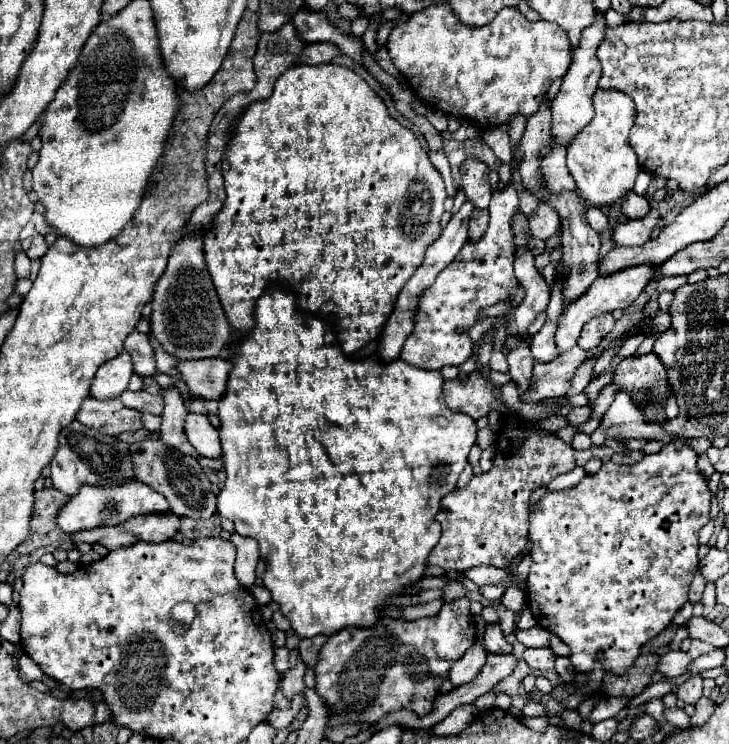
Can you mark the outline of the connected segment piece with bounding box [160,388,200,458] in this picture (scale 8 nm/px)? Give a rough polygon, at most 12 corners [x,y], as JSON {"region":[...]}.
{"region":[[176,388],[164,390],[160,440],[186,456],[200,454],[186,440],[186,406]]}

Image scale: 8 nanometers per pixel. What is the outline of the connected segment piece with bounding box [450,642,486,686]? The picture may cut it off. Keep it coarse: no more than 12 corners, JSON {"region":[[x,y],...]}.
{"region":[[474,642],[454,664],[450,680],[468,684],[486,664],[486,650]]}

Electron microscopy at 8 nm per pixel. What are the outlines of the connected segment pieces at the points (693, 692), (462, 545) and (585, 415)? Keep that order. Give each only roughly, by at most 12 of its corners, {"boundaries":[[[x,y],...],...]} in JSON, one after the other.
{"boundaries":[[[702,678],[678,686],[678,700],[696,704],[702,698]],[[500,422],[490,472],[442,500],[428,564],[508,568],[530,494],[576,468],[550,430]],[[590,406],[572,408],[568,420],[572,426],[588,422],[592,416]]]}

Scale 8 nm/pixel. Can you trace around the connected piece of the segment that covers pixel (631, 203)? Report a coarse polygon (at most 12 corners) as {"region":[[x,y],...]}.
{"region":[[630,192],[622,200],[622,214],[644,218],[650,210],[646,198]]}

